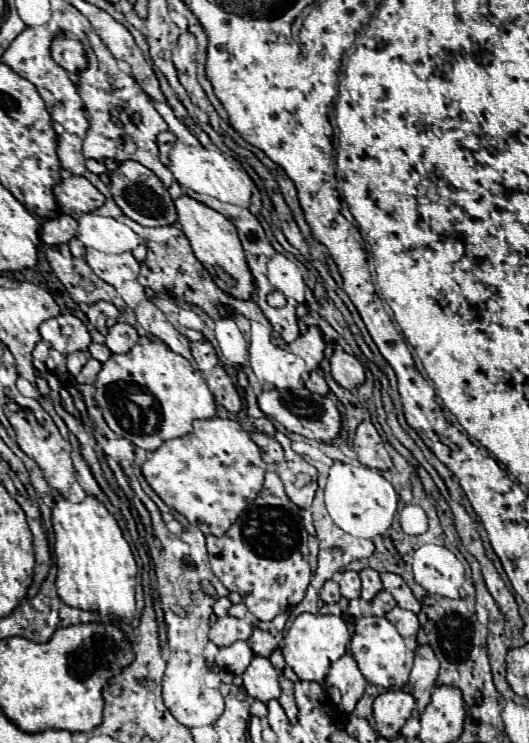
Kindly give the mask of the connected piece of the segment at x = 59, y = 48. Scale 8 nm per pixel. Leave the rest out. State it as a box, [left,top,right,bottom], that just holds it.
[52,36,88,74]

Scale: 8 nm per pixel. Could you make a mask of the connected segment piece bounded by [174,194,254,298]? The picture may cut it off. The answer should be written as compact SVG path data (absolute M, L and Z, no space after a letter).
M182 194L182 196L174 198L174 204L176 204L176 210L178 210L178 226L182 228L182 232L190 240L196 258L212 274L214 282L224 292L228 292L228 294L232 294L236 298L250 298L252 288L254 288L252 286L252 274L248 270L236 226L226 216L222 216L220 212L208 208L204 202L194 200L188 194Z

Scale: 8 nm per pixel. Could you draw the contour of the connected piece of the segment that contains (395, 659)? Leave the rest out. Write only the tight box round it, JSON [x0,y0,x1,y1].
[350,616,414,690]

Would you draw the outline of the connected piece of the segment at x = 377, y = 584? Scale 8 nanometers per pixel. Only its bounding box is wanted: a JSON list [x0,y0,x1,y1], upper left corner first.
[360,568,382,602]

